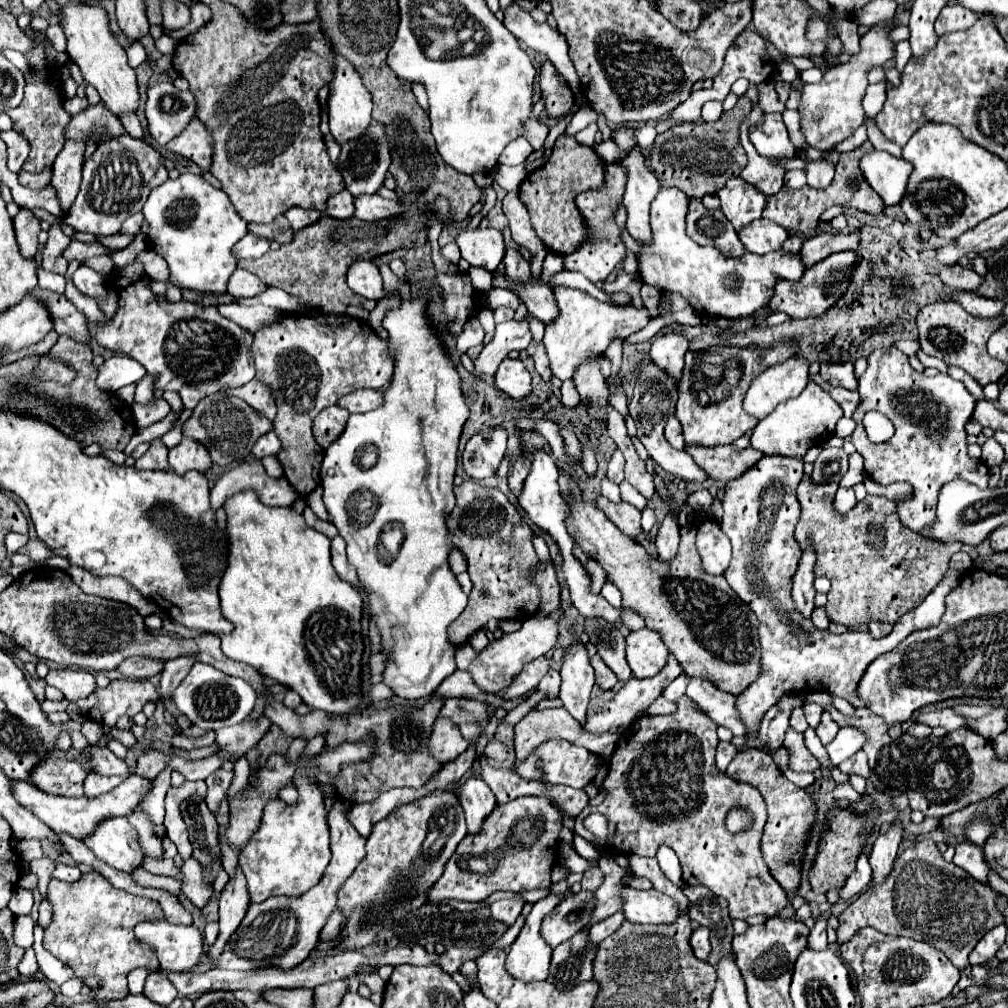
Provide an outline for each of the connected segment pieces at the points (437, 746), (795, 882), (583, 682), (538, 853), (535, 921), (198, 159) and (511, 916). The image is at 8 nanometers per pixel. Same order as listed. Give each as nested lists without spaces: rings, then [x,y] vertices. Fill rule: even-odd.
[[[439,718],[433,724],[433,732],[431,732],[431,740],[429,740],[429,752],[441,764],[455,760],[455,756],[459,756],[461,752],[467,750],[467,744],[469,742],[463,740],[459,728],[455,728],[455,724],[451,724],[451,720]]]
[[[755,748],[741,750],[729,764],[727,774],[739,782],[753,784],[765,798],[769,816],[767,816],[763,838],[761,838],[761,852],[763,852],[765,864],[769,866],[775,880],[783,886],[783,890],[789,894],[795,892],[795,888],[799,886],[799,880],[801,880],[799,870],[801,870],[803,848],[807,842],[807,834],[815,822],[815,804],[813,804],[811,796],[803,788],[789,782],[783,776],[783,772],[775,766],[775,762],[771,760],[771,756],[767,752],[761,752]]]
[[[575,642],[567,648],[567,654],[563,658],[561,678],[563,682],[561,682],[559,698],[563,700],[571,716],[583,726],[589,694],[595,684],[595,674],[593,674],[589,654],[583,642]]]
[[[527,796],[527,798],[511,800],[507,804],[497,804],[495,812],[487,816],[487,824],[483,824],[483,832],[479,832],[479,836],[465,836],[461,840],[455,854],[445,864],[443,876],[429,888],[427,900],[441,902],[447,898],[455,898],[455,900],[465,900],[465,902],[479,902],[497,890],[527,892],[527,890],[537,890],[537,888],[549,888],[551,870],[557,858],[557,840],[559,840],[561,828],[563,828],[563,816],[547,798]]]
[[[563,880],[563,882],[557,882],[557,884],[551,886],[551,892],[553,892],[553,894],[549,894],[545,900],[539,900],[539,902],[533,904],[533,910],[529,912],[529,916],[527,916],[527,920],[525,920],[525,926],[521,928],[517,940],[511,944],[511,950],[509,950],[507,960],[505,960],[505,970],[507,970],[513,978],[517,978],[517,980],[521,980],[521,982],[535,982],[535,980],[545,980],[545,978],[547,978],[547,974],[549,974],[551,948],[549,948],[547,942],[541,938],[539,926],[541,926],[543,916],[547,916],[547,914],[555,908],[555,904],[561,902],[561,894],[563,894],[565,890],[567,890],[565,880]]]
[[[197,118],[191,120],[191,124],[181,132],[181,136],[175,136],[173,140],[167,142],[165,146],[169,152],[175,152],[201,168],[209,170],[211,166],[211,138]]]
[[[499,900],[489,906],[491,918],[495,918],[497,922],[503,922],[507,926],[513,926],[517,916],[521,914],[521,908],[523,908],[523,900]]]

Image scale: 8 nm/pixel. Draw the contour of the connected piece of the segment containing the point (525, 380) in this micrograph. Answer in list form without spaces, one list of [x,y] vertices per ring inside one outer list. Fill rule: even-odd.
[[[505,358],[495,372],[495,386],[513,398],[525,398],[531,392],[531,374],[521,360]]]

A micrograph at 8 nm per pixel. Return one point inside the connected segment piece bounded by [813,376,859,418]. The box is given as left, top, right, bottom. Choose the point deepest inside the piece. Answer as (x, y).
(849, 399)

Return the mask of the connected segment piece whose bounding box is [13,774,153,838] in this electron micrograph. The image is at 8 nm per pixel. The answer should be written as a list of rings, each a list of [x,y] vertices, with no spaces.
[[[131,774],[131,778],[123,780],[123,784],[119,784],[115,790],[111,790],[111,792],[107,792],[103,796],[97,796],[97,798],[51,796],[47,792],[39,792],[39,788],[35,788],[27,780],[13,780],[13,788],[15,788],[15,798],[27,810],[31,810],[39,820],[43,820],[53,832],[65,832],[65,834],[71,834],[75,838],[83,838],[85,834],[93,832],[97,822],[101,822],[101,820],[105,820],[109,816],[127,816],[141,802],[141,798],[153,788],[153,780]]]

